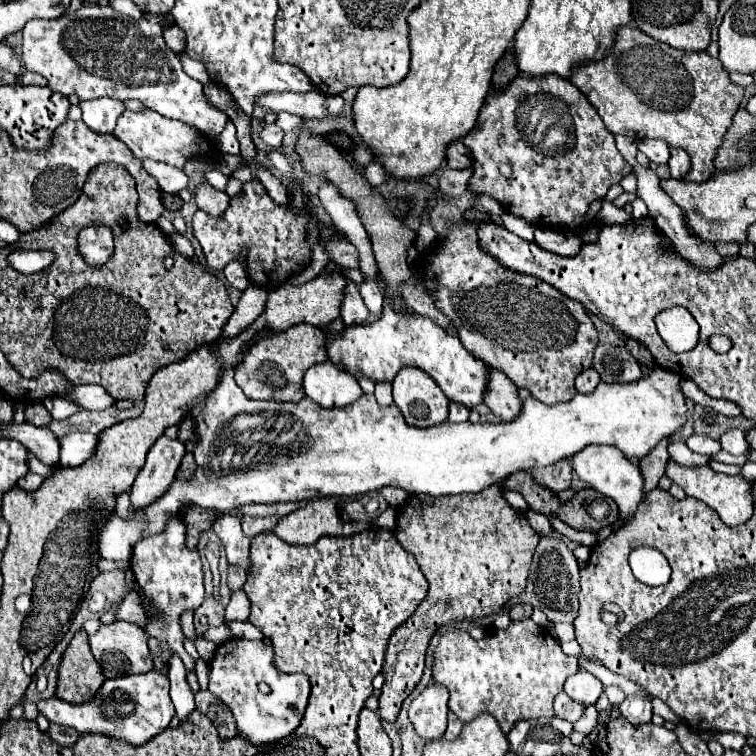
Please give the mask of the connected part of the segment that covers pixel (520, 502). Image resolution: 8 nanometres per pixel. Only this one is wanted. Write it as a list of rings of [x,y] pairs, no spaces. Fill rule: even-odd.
[[[503,490],[503,496],[515,509],[519,511],[525,511],[528,509],[528,504],[518,492]]]

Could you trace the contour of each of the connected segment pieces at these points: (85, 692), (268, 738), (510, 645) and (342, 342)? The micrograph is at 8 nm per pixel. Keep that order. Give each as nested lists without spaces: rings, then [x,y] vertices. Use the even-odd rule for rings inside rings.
[[[78,629],[58,667],[56,697],[68,703],[84,703],[104,683],[104,675],[90,653],[88,633]]]
[[[230,639],[216,647],[214,657],[210,659],[210,683],[208,691],[214,693],[220,701],[224,701],[234,719],[236,731],[240,737],[248,739],[252,745],[268,745],[292,735],[298,725],[302,723],[308,695],[310,695],[310,681],[302,673],[280,673],[272,665],[272,645],[266,641],[248,641],[248,639]],[[258,685],[270,685],[270,693],[264,695]]]
[[[532,619],[510,623],[506,631],[498,631],[480,641],[474,641],[466,631],[452,629],[440,639],[434,651],[434,667],[432,667],[434,681],[448,687],[450,691],[450,711],[454,711],[462,723],[470,723],[478,715],[490,713],[494,715],[504,733],[508,733],[512,725],[520,719],[552,717],[554,697],[562,691],[568,675],[574,675],[576,671],[578,671],[578,659],[564,655],[560,643],[546,629],[538,627]]]
[[[388,303],[382,309],[382,317],[374,323],[354,327],[346,325],[338,335],[332,335],[326,329],[326,353],[328,361],[332,361],[336,367],[348,371],[356,379],[368,377],[374,383],[392,381],[396,371],[406,365],[418,367],[438,383],[450,401],[462,403],[468,409],[484,403],[488,389],[490,365],[468,353],[456,335],[448,335],[428,317],[420,317],[416,313],[394,313]]]

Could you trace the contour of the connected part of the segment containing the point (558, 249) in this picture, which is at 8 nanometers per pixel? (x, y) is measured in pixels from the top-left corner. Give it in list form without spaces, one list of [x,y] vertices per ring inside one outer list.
[[[538,227],[536,229],[536,237],[534,241],[546,249],[546,251],[552,251],[552,253],[558,253],[558,255],[564,255],[564,257],[572,257],[578,253],[580,245],[582,245],[582,239],[578,235],[572,235],[572,233],[562,233],[558,229],[548,229],[548,227]]]

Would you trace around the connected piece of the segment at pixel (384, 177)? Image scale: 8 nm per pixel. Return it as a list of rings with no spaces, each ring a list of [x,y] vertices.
[[[374,161],[374,163],[370,163],[366,169],[364,169],[364,175],[366,175],[366,179],[374,185],[374,187],[378,187],[380,183],[386,183],[388,181],[388,171],[384,169],[384,165],[382,163],[378,163],[378,161]]]

